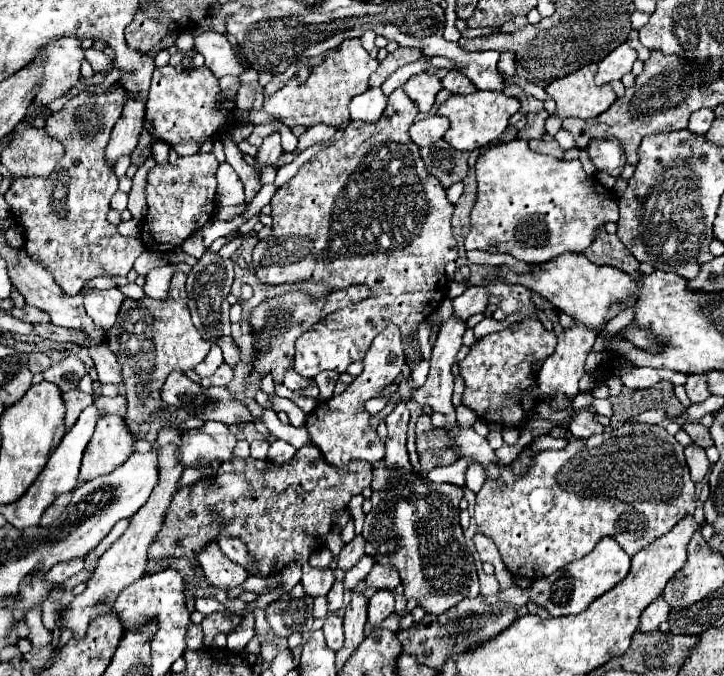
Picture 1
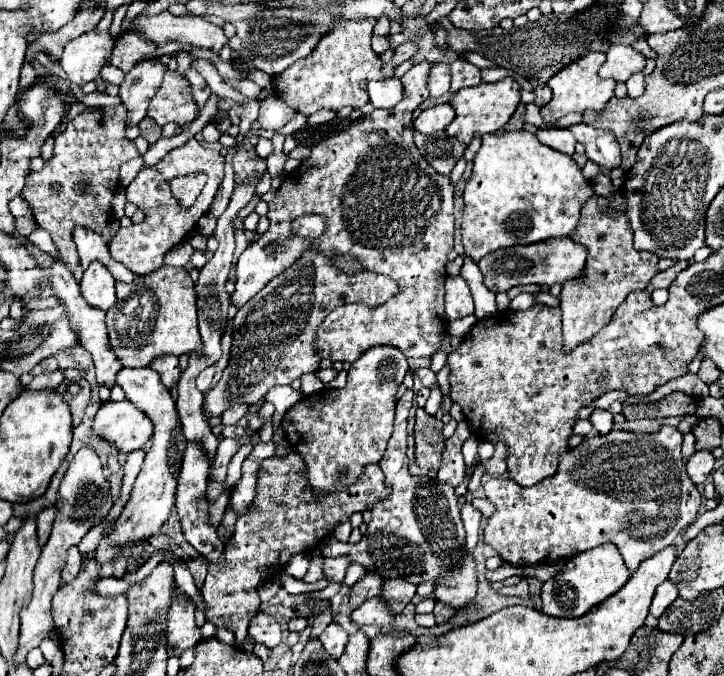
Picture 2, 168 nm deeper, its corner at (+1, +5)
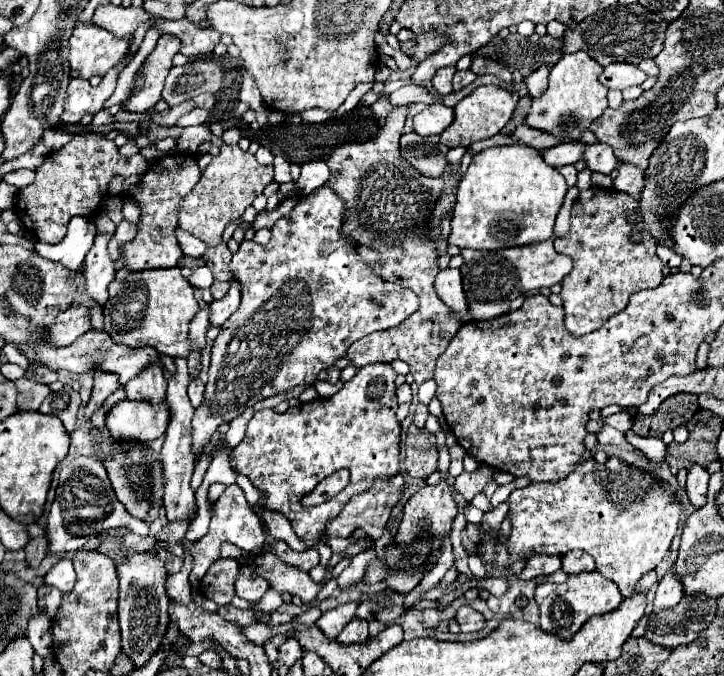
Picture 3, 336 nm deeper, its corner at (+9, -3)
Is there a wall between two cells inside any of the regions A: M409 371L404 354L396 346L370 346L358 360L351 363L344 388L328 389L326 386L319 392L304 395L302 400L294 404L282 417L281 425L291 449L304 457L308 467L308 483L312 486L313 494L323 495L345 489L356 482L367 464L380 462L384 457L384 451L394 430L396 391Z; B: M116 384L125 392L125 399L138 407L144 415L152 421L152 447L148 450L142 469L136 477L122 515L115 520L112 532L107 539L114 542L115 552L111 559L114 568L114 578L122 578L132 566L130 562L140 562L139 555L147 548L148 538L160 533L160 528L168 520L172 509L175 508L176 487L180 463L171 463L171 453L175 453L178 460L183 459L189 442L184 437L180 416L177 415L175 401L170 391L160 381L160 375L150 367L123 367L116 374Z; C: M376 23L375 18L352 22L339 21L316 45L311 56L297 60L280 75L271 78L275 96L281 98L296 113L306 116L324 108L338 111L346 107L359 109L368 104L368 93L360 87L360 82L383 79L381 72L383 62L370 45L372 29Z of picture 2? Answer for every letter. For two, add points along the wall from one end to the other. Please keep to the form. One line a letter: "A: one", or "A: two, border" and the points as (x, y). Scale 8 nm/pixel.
A: one
B: one
C: one

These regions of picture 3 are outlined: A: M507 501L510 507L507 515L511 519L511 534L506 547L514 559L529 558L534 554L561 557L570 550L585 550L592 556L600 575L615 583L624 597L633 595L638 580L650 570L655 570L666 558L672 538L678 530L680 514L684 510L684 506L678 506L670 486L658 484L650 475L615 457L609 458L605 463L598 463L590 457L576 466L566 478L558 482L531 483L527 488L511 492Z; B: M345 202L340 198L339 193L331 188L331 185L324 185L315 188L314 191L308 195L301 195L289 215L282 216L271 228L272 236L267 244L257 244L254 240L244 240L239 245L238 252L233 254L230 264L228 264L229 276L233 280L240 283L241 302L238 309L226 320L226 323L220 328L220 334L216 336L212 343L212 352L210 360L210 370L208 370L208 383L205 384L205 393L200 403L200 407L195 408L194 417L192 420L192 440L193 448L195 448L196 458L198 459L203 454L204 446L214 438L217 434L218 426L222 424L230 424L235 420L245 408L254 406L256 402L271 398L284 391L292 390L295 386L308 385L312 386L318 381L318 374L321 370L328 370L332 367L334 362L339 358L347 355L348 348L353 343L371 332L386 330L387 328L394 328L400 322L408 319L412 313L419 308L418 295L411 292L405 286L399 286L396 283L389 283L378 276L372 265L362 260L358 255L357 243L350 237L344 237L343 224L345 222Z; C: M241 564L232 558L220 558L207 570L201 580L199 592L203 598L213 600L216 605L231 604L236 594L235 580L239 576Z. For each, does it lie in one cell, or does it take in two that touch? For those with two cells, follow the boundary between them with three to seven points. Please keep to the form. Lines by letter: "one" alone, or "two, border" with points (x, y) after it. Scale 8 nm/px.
A: one
B: one
C: one

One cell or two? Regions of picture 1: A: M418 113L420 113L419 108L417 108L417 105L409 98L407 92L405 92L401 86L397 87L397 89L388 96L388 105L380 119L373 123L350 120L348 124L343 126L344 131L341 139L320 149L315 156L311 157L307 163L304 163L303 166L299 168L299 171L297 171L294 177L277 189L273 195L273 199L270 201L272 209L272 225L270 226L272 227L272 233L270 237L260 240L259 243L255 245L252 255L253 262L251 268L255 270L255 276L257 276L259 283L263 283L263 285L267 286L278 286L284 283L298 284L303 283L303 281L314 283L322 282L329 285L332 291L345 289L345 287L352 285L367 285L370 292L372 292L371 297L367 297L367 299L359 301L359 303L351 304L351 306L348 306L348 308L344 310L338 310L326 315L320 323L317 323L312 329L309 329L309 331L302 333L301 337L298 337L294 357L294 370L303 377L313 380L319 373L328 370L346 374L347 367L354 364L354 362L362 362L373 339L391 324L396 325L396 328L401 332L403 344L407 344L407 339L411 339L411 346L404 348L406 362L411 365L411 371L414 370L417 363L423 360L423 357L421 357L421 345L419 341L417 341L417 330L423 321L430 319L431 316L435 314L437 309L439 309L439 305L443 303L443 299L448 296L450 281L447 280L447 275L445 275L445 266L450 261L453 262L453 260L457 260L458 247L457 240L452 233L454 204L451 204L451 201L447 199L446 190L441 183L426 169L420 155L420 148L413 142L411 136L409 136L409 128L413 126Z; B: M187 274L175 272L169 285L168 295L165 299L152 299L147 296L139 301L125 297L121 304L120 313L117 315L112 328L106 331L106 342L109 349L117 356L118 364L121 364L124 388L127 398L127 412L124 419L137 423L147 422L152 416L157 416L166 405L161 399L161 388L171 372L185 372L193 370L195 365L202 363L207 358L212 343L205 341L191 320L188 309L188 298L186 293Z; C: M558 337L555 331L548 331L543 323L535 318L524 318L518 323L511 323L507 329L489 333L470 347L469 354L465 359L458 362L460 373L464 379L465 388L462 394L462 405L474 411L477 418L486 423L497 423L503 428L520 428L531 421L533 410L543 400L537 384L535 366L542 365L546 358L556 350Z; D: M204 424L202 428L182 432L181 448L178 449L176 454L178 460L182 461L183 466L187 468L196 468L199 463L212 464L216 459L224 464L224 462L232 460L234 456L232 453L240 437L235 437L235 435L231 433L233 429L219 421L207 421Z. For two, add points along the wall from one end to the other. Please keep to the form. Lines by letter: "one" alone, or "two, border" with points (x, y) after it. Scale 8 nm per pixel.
A: one
B: one
C: one
D: one

